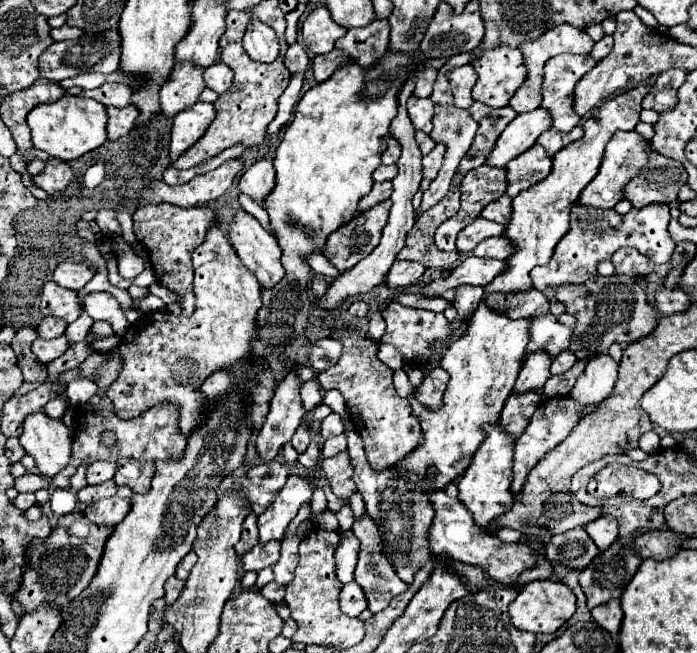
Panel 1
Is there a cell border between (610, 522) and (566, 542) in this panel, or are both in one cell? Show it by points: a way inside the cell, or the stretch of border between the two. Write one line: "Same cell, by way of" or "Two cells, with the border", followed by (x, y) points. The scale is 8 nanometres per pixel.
Two cells, with the border (584, 526), (585, 531), (587, 531), (587, 533), (590, 535), (590, 538), (595, 542), (595, 545), (597, 545), (600, 551)

